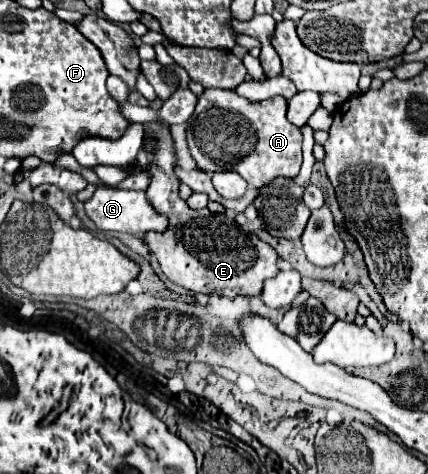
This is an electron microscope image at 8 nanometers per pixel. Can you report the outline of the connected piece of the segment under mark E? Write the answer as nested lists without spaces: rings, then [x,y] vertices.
[[[146,123],[144,131],[158,137],[156,148],[150,154],[150,163],[146,171],[151,181],[146,189],[150,205],[168,219],[168,229],[164,233],[146,233],[144,243],[150,253],[156,255],[162,273],[176,285],[194,291],[194,293],[216,293],[234,299],[236,295],[260,295],[264,279],[276,277],[276,251],[260,241],[252,233],[244,233],[234,217],[226,213],[212,213],[206,209],[190,209],[184,199],[178,195],[178,179],[174,177],[176,152],[174,143],[166,125]]]

